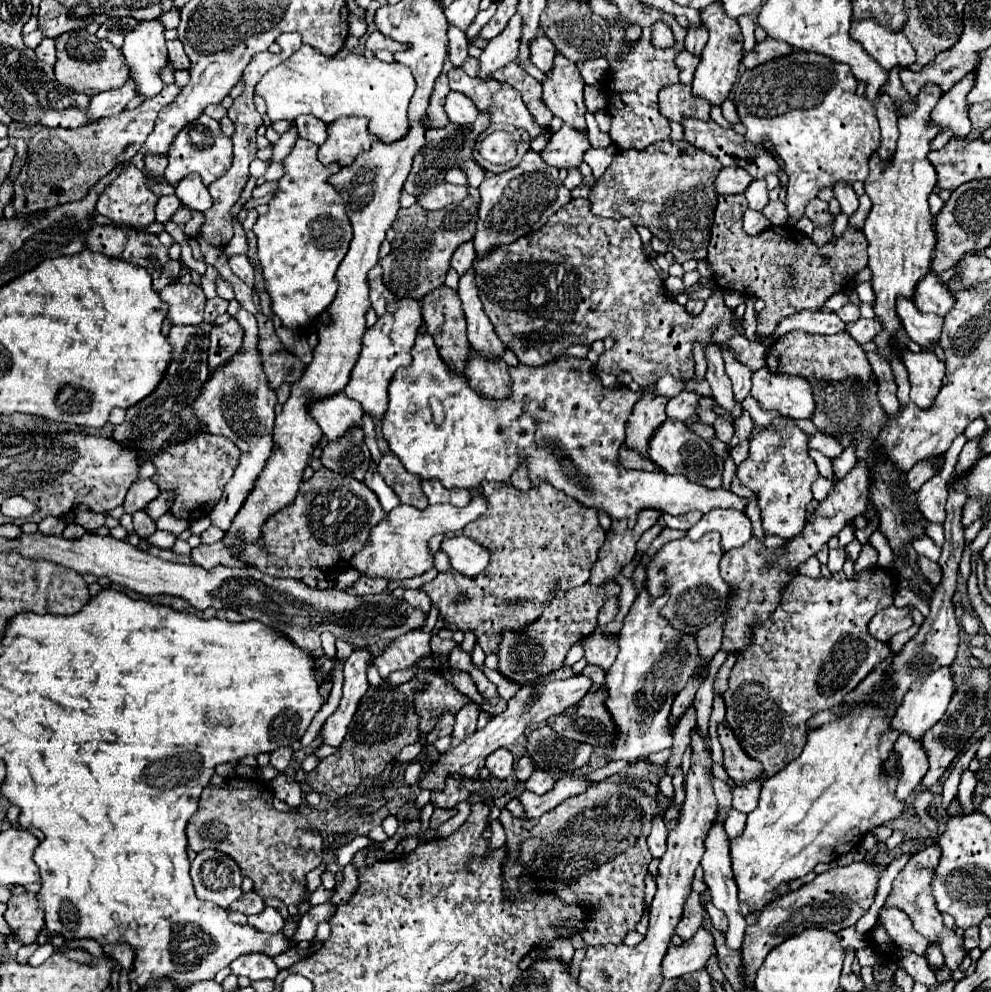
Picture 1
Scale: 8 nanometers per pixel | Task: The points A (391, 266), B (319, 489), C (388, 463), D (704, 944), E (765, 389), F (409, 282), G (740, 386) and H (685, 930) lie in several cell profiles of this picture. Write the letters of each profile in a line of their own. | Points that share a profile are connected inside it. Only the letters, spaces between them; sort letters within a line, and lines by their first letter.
A F
B
C
D
E
G
H

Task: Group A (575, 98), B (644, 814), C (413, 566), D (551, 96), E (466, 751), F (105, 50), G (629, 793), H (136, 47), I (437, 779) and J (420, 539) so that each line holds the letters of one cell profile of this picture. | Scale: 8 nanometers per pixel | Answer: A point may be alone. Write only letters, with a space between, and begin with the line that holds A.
A D
B G
C J
E I
F
H

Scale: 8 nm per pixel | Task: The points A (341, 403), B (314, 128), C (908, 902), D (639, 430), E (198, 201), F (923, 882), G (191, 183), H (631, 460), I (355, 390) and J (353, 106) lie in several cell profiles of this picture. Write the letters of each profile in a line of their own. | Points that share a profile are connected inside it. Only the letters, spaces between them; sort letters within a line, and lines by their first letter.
A
B
C F
D
E G
H
I
J

